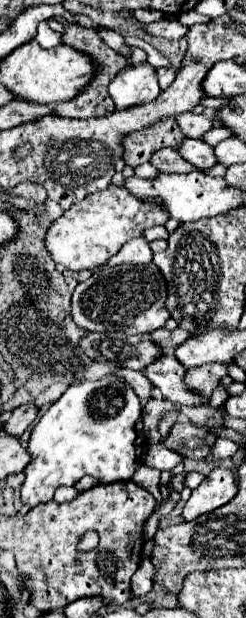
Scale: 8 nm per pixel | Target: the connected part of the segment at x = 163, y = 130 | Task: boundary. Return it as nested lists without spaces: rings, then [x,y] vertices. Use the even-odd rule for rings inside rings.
[[[167,118],[165,122],[157,122],[157,126],[151,126],[149,130],[128,134],[123,140],[123,160],[127,166],[137,168],[139,164],[149,162],[149,158],[161,148],[177,150],[183,140],[185,136],[177,126],[177,120]]]

